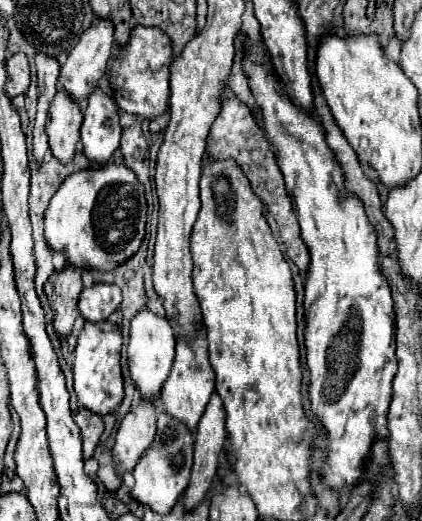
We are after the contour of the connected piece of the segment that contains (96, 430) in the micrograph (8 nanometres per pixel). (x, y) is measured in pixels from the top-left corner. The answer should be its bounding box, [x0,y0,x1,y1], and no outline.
[73,408,103,460]

